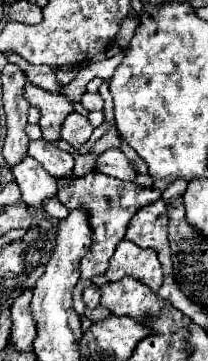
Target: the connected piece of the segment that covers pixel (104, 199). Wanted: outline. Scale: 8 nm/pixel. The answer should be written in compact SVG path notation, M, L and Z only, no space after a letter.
M91 170L89 174L77 178L73 184L69 184L57 192L59 202L67 210L77 210L77 206L85 206L89 210L89 226L93 226L93 246L89 248L89 254L85 254L85 258L81 258L79 268L81 268L83 278L93 278L93 276L105 274L109 258L113 256L115 246L123 240L133 214L139 208L159 200L161 194L163 194L163 190L159 190L159 188L145 188L135 182L123 182L117 178L109 178L107 174L101 174L97 170Z

